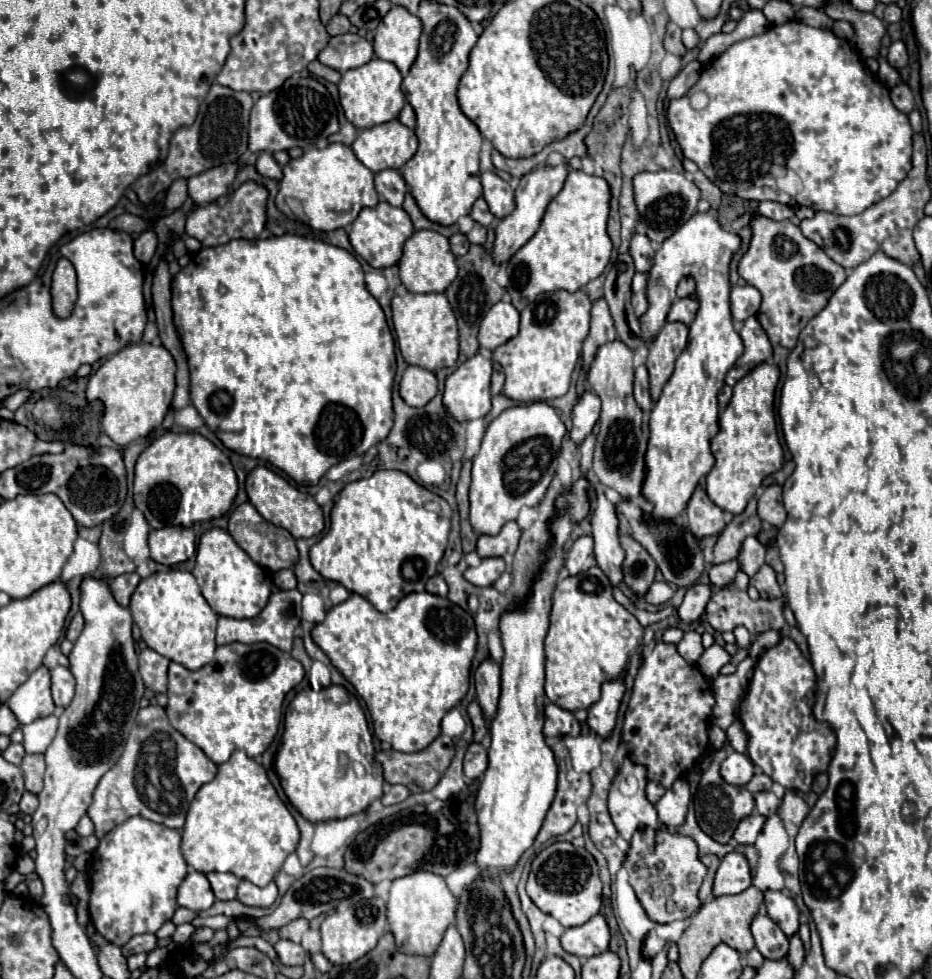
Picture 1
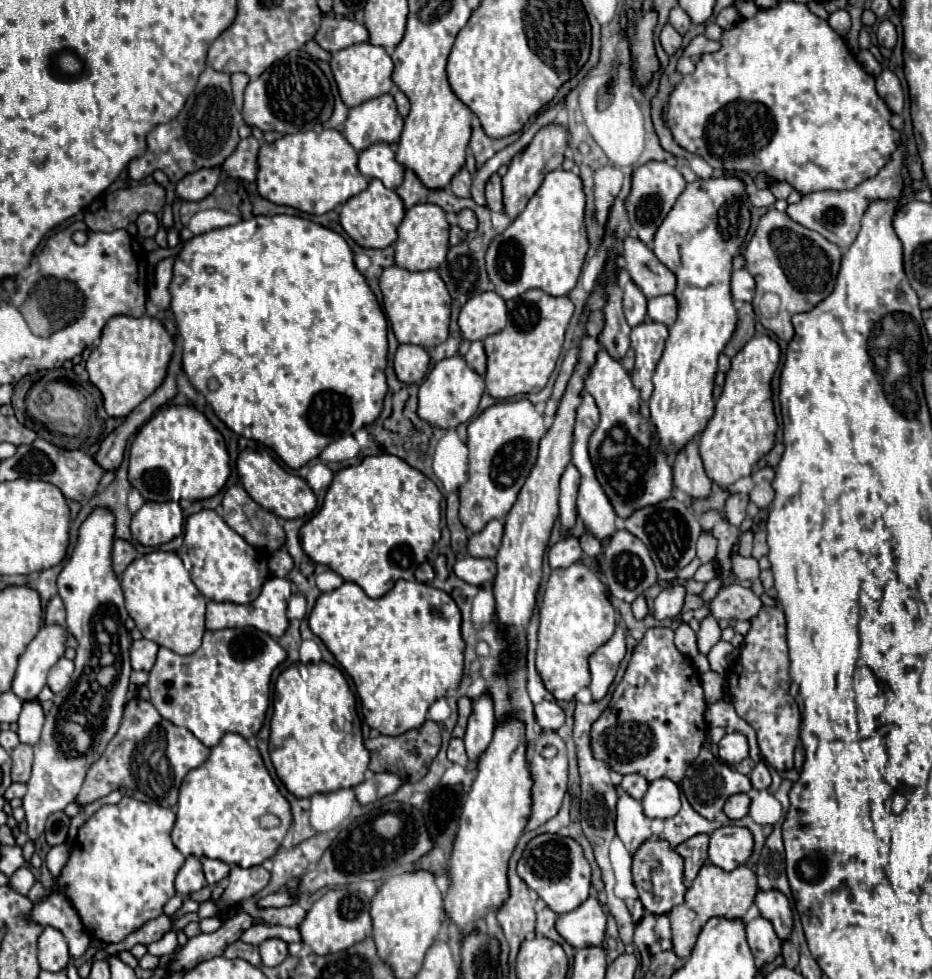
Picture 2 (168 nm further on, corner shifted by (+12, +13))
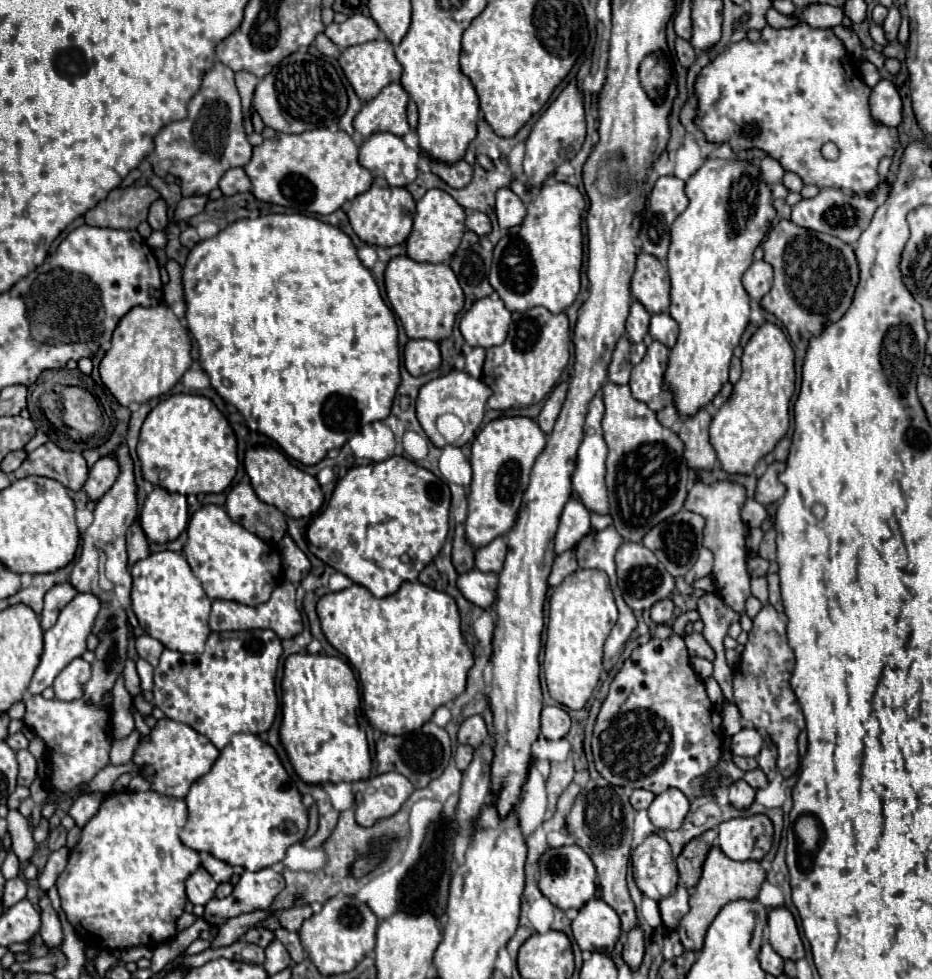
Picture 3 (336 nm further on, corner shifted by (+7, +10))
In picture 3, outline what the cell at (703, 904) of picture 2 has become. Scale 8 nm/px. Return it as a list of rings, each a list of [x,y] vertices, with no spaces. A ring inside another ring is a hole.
[[[713,846],[707,854],[705,864],[703,864],[703,876],[701,876],[699,884],[695,886],[695,892],[689,898],[691,910],[687,912],[687,916],[681,920],[681,926],[677,928],[677,932],[681,936],[681,944],[685,946],[685,950],[699,952],[703,948],[705,932],[707,932],[709,924],[713,922],[713,918],[717,916],[717,912],[727,902],[733,902],[733,900],[739,900],[739,898],[757,898],[763,882],[765,882],[765,870],[761,868],[761,864],[757,860],[737,862],[737,860],[727,858],[721,852],[721,848]]]

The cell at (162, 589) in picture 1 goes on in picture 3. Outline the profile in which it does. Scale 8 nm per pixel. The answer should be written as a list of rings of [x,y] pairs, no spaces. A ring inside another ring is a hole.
[[[169,550],[157,552],[137,562],[131,568],[131,574],[133,574],[131,606],[139,620],[139,626],[169,650],[189,654],[201,652],[211,634],[207,624],[211,600],[205,596],[201,582],[191,572],[185,556]]]

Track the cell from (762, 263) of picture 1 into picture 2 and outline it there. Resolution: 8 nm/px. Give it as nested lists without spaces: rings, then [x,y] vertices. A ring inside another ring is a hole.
[[[770,207],[768,213],[760,217],[752,239],[746,245],[744,259],[746,259],[744,267],[756,279],[756,295],[752,299],[756,313],[758,301],[764,293],[776,293],[782,299],[778,315],[772,319],[760,317],[760,323],[776,337],[790,341],[794,335],[790,323],[792,315],[810,311],[824,297],[830,295],[840,267],[840,249],[834,243],[826,241],[820,233],[806,229],[804,225],[792,221],[786,213],[780,213],[774,207]]]

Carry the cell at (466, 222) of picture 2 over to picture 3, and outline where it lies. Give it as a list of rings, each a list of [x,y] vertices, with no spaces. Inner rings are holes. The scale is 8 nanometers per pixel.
[[[469,212],[465,226],[467,226],[467,230],[473,230],[479,236],[485,236],[491,232],[491,220],[483,212]]]

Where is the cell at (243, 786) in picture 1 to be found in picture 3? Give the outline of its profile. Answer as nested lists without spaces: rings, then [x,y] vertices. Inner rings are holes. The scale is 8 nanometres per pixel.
[[[249,732],[233,736],[233,740],[221,750],[213,768],[201,780],[193,782],[185,802],[189,806],[189,818],[181,830],[181,842],[197,852],[209,852],[231,866],[243,866],[245,870],[261,870],[281,862],[291,844],[303,842],[309,826],[307,808],[303,806],[301,794],[289,780],[277,752],[259,736]]]

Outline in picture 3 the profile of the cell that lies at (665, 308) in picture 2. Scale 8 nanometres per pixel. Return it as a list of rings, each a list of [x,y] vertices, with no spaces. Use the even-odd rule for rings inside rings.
[[[669,314],[651,316],[651,328],[649,328],[651,340],[657,340],[657,342],[665,344],[667,348],[673,348],[677,342],[677,334],[679,334],[679,326]]]

